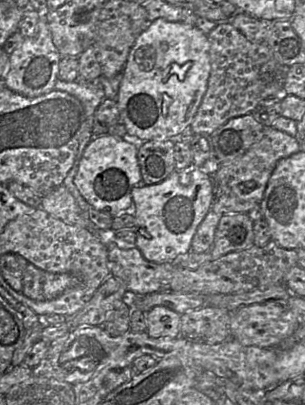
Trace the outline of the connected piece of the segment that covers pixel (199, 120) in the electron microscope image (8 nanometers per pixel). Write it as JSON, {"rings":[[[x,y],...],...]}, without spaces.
{"rings":[[[220,22],[208,34],[210,43],[211,72],[207,91],[190,125],[195,134],[212,135],[228,120],[253,113],[257,105],[269,97],[281,97],[288,66],[281,65],[266,43],[249,41],[230,22]]]}

